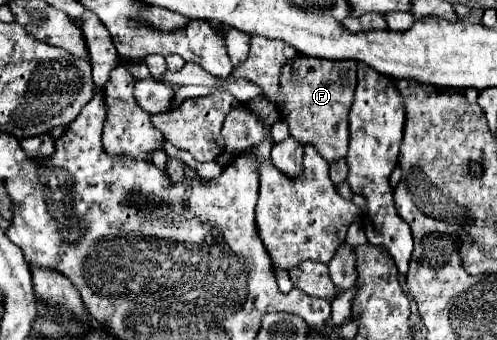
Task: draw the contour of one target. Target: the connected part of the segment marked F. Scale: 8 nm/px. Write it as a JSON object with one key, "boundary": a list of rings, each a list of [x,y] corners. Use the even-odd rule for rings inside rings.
{"boundary":[[[296,55],[282,65],[278,87],[284,97],[278,103],[280,117],[284,117],[292,137],[302,145],[314,145],[328,163],[344,159],[348,153],[348,111],[356,87],[356,61]]]}

